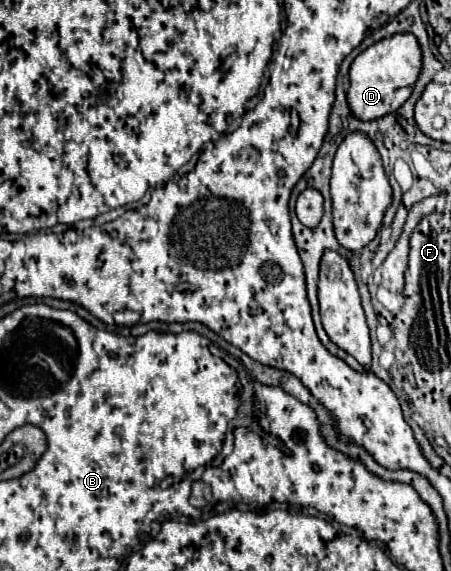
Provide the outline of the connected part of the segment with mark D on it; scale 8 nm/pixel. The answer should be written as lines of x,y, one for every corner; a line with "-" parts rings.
397,33
393,37
377,41
375,45
359,53
349,71
351,87
347,91
347,101
353,109
353,115
361,117
363,121
371,121
395,113
409,99
421,69
423,53
413,33

